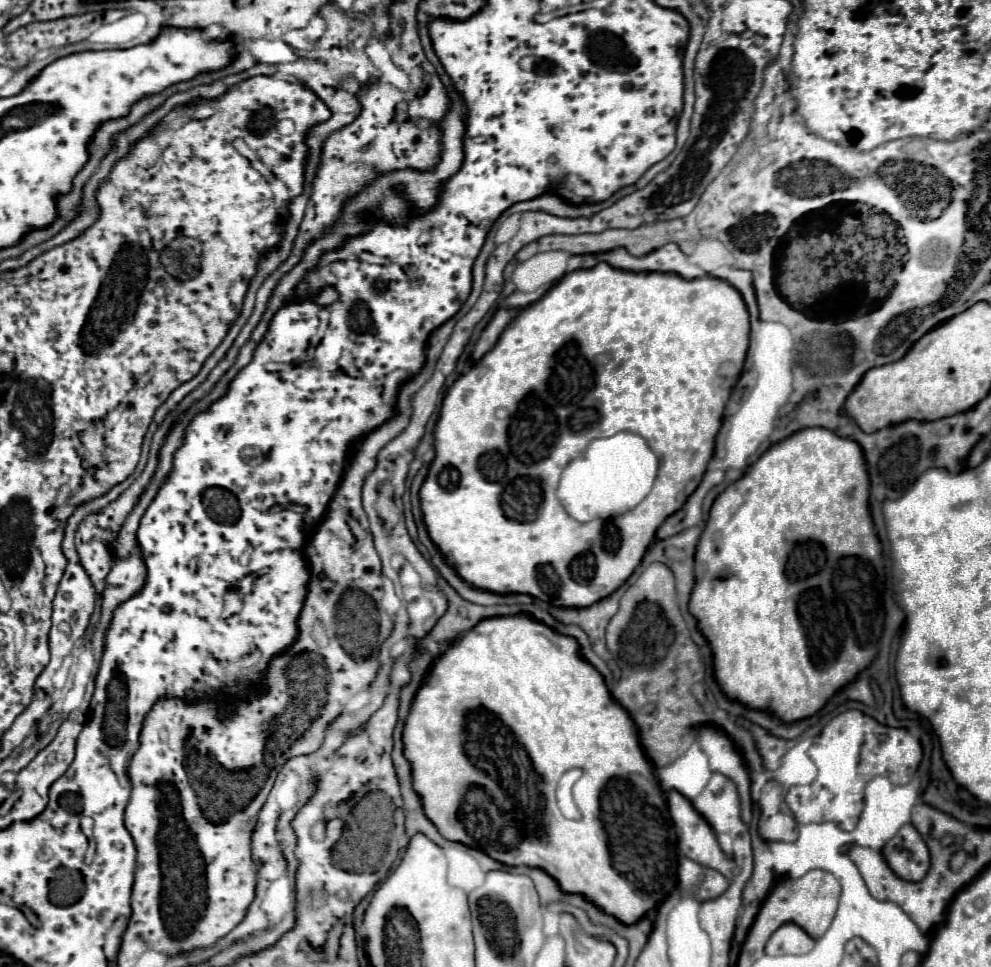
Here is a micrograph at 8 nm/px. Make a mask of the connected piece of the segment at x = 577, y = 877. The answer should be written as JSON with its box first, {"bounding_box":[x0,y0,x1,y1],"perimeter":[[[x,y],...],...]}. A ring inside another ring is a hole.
{"bounding_box":[403,613,677,923],"perimeter":[[[523,613],[503,615],[503,617],[495,617],[495,619],[483,619],[483,623],[477,623],[471,631],[467,631],[467,635],[459,635],[459,639],[455,639],[455,643],[451,643],[451,647],[447,647],[447,651],[443,651],[443,655],[439,655],[439,659],[431,665],[427,679],[423,679],[419,691],[415,693],[407,723],[403,727],[403,747],[405,747],[403,753],[407,755],[407,761],[411,763],[413,787],[415,787],[415,793],[421,797],[423,811],[431,819],[431,823],[435,823],[435,827],[439,829],[439,833],[445,839],[459,841],[465,845],[475,845],[475,849],[485,851],[489,857],[493,857],[505,865],[541,867],[551,877],[557,879],[557,883],[561,885],[563,891],[585,895],[589,901],[599,905],[605,913],[615,915],[623,923],[635,923],[637,919],[641,919],[655,907],[655,899],[657,899],[657,907],[659,907],[663,903],[663,899],[675,889],[675,885],[677,885],[677,831],[673,827],[673,821],[667,815],[665,793],[659,787],[659,783],[651,771],[651,763],[639,745],[635,723],[631,721],[629,713],[621,705],[617,705],[617,701],[611,697],[611,693],[603,681],[603,675],[581,657],[577,639],[551,631],[551,627],[547,627],[545,623],[539,623],[539,619],[531,619],[531,615],[523,615]],[[569,769],[581,769],[583,779],[587,781],[587,789],[589,789],[587,813],[583,813],[581,819],[563,817],[563,813],[557,807],[557,799],[555,799],[557,781]],[[587,777],[589,779],[611,779],[611,797],[607,799],[607,783],[593,783]],[[647,781],[651,783],[651,789],[645,789]],[[471,787],[479,787],[479,799],[465,797]]]}

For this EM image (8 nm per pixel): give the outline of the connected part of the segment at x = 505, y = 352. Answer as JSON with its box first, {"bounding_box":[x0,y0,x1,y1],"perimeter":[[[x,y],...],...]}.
{"bounding_box":[419,263,749,607],"perimeter":[[[597,263],[591,269],[579,269],[579,271],[567,273],[541,297],[541,301],[535,301],[533,305],[519,309],[513,323],[505,327],[495,347],[487,351],[487,355],[483,355],[483,359],[479,359],[479,363],[475,363],[467,373],[463,373],[447,391],[443,399],[441,415],[433,433],[435,459],[429,467],[427,479],[419,493],[429,537],[441,549],[441,553],[447,553],[451,557],[451,563],[459,573],[459,577],[477,589],[485,589],[493,593],[527,593],[557,607],[589,607],[609,597],[619,585],[627,581],[627,577],[641,563],[641,557],[647,551],[649,543],[653,541],[659,525],[669,515],[679,511],[683,503],[689,499],[689,495],[701,483],[705,467],[713,457],[715,435],[721,427],[725,403],[729,401],[729,393],[743,369],[747,347],[749,347],[747,305],[743,303],[743,297],[739,295],[739,291],[735,291],[735,287],[731,287],[731,283],[723,279],[715,279],[709,275],[699,279],[683,279],[681,275],[675,275],[675,273],[619,271],[609,263]]]}

